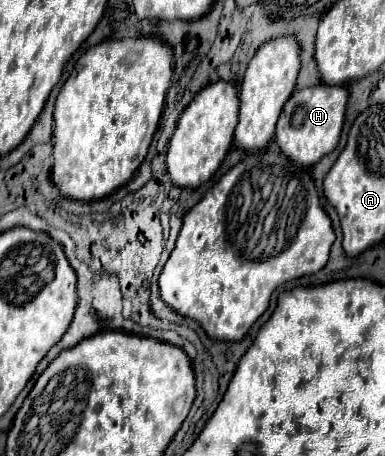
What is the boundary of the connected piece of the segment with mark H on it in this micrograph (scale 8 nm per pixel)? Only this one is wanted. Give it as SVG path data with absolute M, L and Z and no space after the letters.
M317 84L311 88L295 90L291 98L287 100L281 118L277 122L275 140L281 148L281 152L299 166L313 166L317 164L325 154L329 154L337 142L343 128L345 118L345 104L347 104L347 88L345 86L325 86Z

